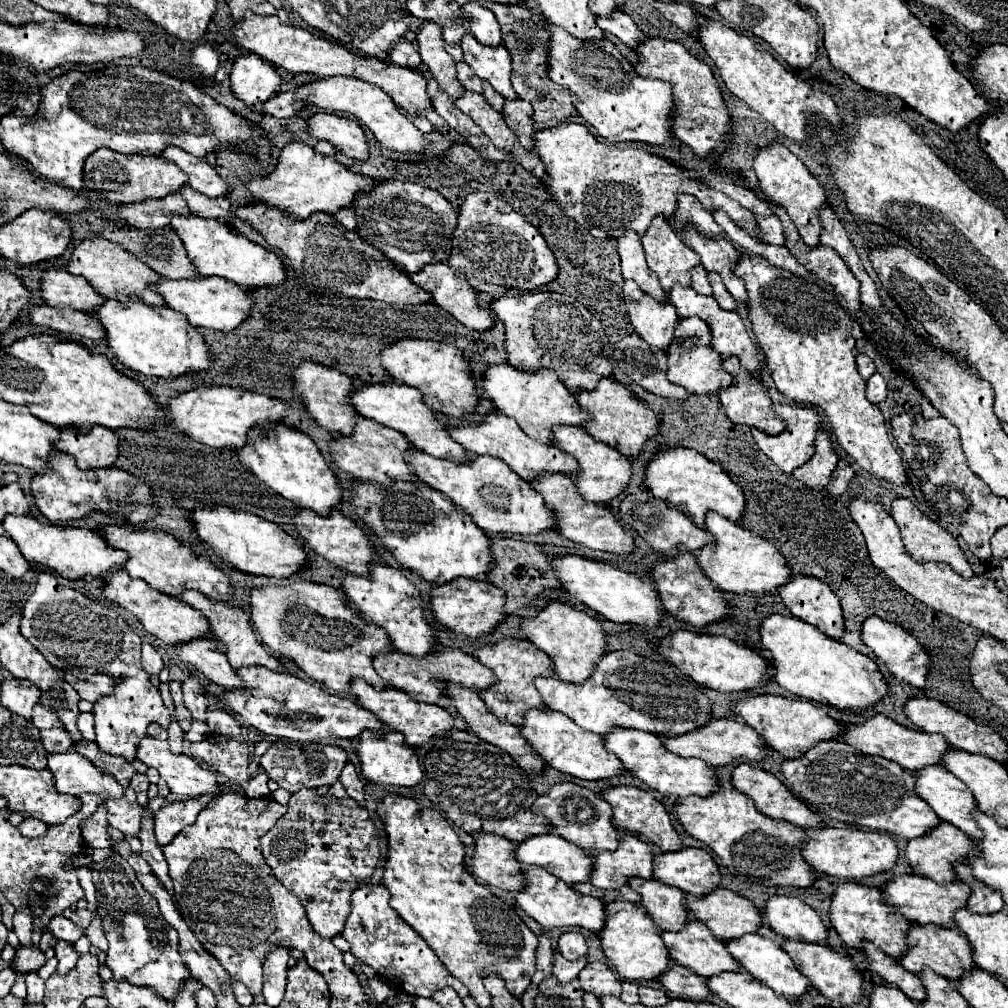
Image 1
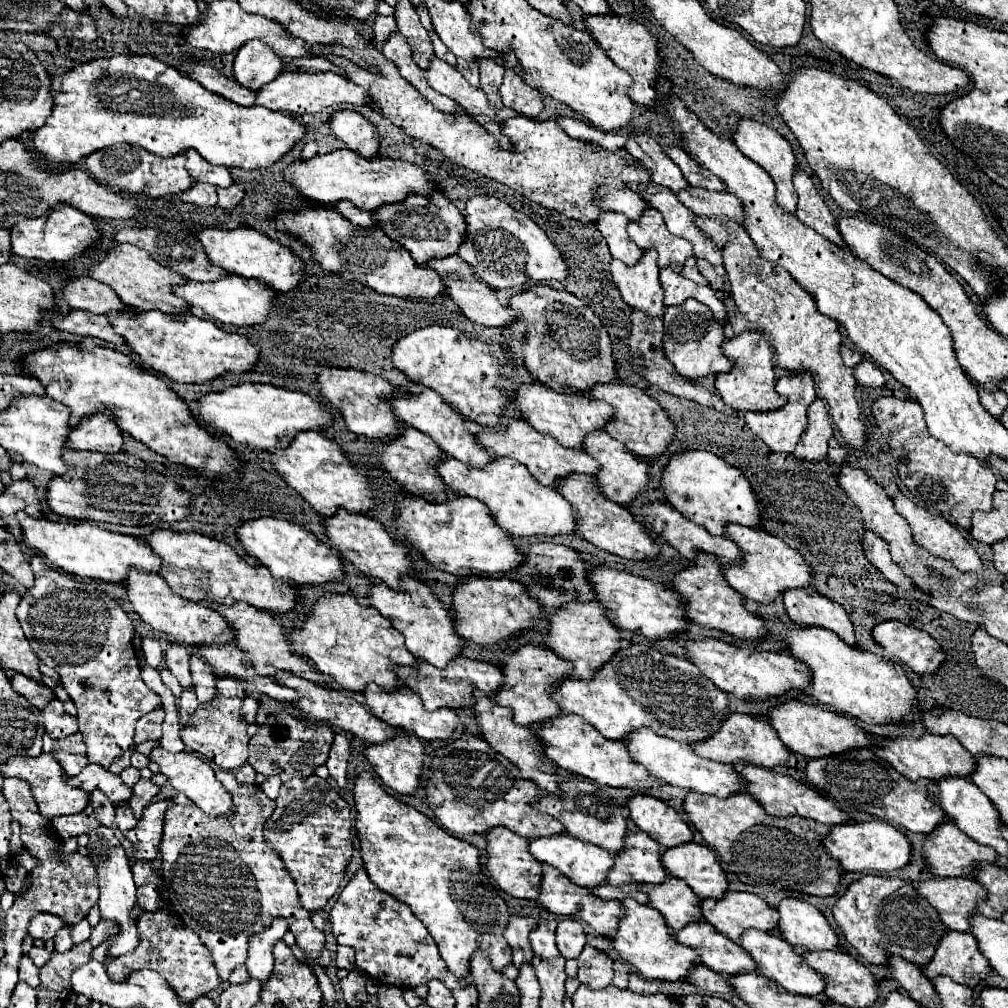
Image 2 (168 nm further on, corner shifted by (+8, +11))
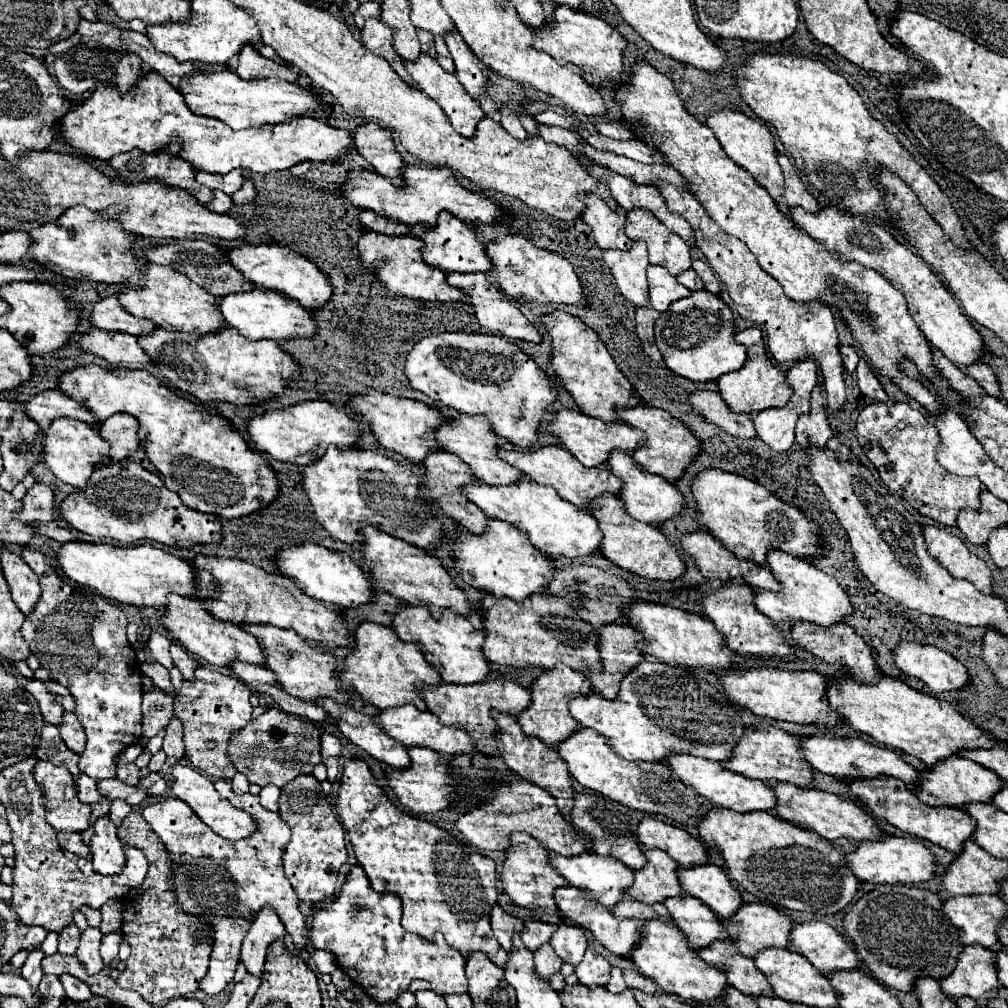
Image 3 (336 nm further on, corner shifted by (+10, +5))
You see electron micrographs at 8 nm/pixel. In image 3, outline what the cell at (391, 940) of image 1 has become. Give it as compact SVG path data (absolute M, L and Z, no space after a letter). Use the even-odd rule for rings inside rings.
M356 865L348 871L338 897L312 915L308 939L314 949L330 951L338 967L378 1003L396 1003L412 979L430 981L432 991L438 995L468 993L462 955L448 947L442 937L424 939L404 931L400 917L400 897L394 893L376 893L364 869Z

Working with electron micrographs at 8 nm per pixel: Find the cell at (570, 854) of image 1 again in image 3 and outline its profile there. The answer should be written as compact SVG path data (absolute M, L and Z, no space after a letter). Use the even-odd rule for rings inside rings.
M582 853L576 857L556 855L554 859L550 859L550 863L568 881L568 885L590 893L590 897L596 899L598 903L602 903L604 907L614 907L616 903L620 903L624 899L628 887L634 883L634 871L630 867L624 867L624 863L620 863L616 859L600 857L596 853Z

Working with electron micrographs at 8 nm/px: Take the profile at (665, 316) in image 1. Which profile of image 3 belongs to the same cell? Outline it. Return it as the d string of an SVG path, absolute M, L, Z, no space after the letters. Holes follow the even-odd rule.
M634 241L630 251L604 249L602 251L606 265L610 267L620 293L626 299L636 299L636 305L648 305L648 253L644 241Z

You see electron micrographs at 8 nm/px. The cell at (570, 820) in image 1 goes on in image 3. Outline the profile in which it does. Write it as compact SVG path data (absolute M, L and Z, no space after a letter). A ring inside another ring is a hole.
M580 795L580 797L576 797L570 823L572 823L572 827L576 831L582 831L582 833L586 833L590 837L590 841L594 843L592 853L614 857L614 859L622 861L624 865L628 865L630 869L638 871L646 863L642 845L640 845L640 841L636 837L638 823L644 817L646 817L644 813L632 811L630 807L624 807L624 805L616 803L616 801L604 799L602 795Z

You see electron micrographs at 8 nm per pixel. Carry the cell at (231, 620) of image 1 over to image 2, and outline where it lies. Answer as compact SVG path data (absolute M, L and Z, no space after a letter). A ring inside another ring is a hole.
M206 601L204 605L212 607L214 611L218 611L228 623L230 623L230 629L234 631L234 643L250 657L250 663L256 671L256 675L264 675L264 677L272 677L276 671L290 671L294 675L300 675L308 681L314 681L318 685L326 685L328 677L324 677L318 669L314 669L304 657L298 657L292 647L290 647L290 641L286 639L284 635L284 629L272 619L272 615L268 611L260 611L244 601L236 601L234 605L218 605L218 603L212 603L212 601Z

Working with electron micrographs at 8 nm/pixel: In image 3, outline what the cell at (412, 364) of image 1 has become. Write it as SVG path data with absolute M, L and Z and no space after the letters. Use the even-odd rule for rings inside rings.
M438 333L426 337L408 355L406 377L414 389L450 409L486 415L496 435L518 449L536 445L546 407L558 397L556 383L516 343L498 335Z

